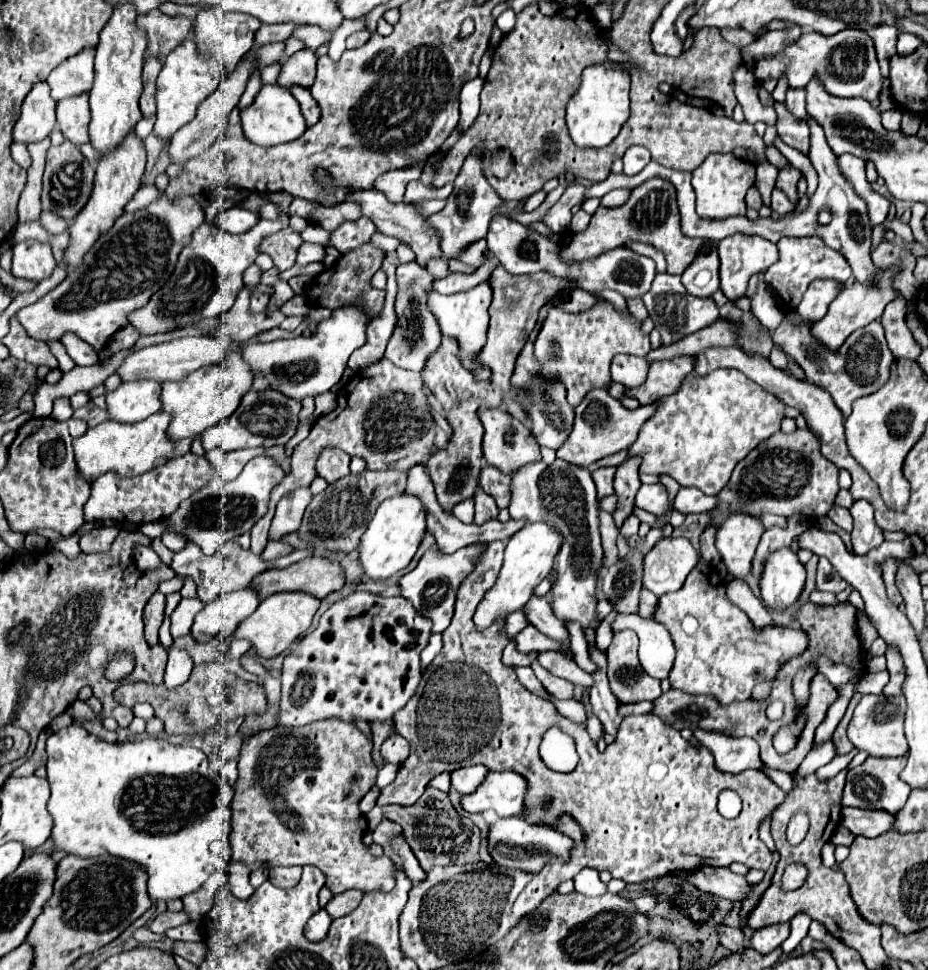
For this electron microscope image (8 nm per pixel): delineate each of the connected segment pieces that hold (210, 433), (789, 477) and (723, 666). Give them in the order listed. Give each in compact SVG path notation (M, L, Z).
M266 388L264 392L254 392L250 390L248 394L244 394L240 406L236 408L236 412L232 416L228 416L228 420L222 420L220 424L208 428L202 434L202 446L206 452L210 452L212 448L222 448L226 452L230 450L240 450L240 448L272 448L272 446L282 446L286 444L296 428L298 428L298 412L300 412L300 402L292 400L272 388Z
M794 430L792 434L778 432L772 438L764 440L760 446L756 446L744 460L740 460L736 464L732 478L718 494L720 506L714 510L712 518L716 522L722 522L732 512L758 516L760 512L772 510L770 514L776 512L778 516L786 516L786 518L796 512L804 512L808 516L808 520L816 520L820 516L826 516L828 510L834 506L834 498L836 498L838 490L840 490L838 488L838 468L820 454L820 444L818 444L816 434L812 434L810 430Z
M700 560L696 568L688 574L684 586L678 592L664 594L658 602L658 612L654 616L656 622L662 622L672 634L676 646L676 662L668 676L672 688L688 692L688 694L710 694L716 696L720 704L732 704L738 700L748 700L754 684L766 680L774 680L776 670L792 656L804 652L808 638L802 630L762 630L756 632L750 618L736 604L732 604L726 596L726 582L718 576L718 572Z

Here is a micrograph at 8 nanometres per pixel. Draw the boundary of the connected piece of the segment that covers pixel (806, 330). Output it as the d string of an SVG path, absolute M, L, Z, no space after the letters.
M792 314L786 316L782 324L772 332L772 342L786 354L788 360L796 362L804 370L812 384L816 384L832 396L834 404L842 410L846 418L852 412L854 400L868 396L886 384L890 364L894 362L880 322L872 322L866 328L852 332L836 352L826 350L826 356L822 356L822 342L810 334L810 324L800 324L800 316Z

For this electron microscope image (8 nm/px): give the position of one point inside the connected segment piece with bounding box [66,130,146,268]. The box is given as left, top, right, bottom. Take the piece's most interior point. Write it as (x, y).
(118, 175)

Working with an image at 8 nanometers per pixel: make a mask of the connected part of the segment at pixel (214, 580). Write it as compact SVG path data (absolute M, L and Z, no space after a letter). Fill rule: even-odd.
M230 540L228 544L224 544L216 554L212 556L204 556L200 552L200 548L196 548L196 544L186 544L184 550L180 550L178 554L174 554L174 560L172 560L172 570L176 574L186 574L190 576L196 586L198 586L198 598L208 604L212 600L216 600L220 594L226 594L226 592L234 592L234 590L242 590L246 588L252 578L264 570L270 570L270 568L286 568L290 564L299 562L313 553L313 546L308 546L305 549L297 549L290 553L290 556L284 556L284 558L278 558L278 560L262 560L260 556L252 554L250 550L244 550L238 542Z

